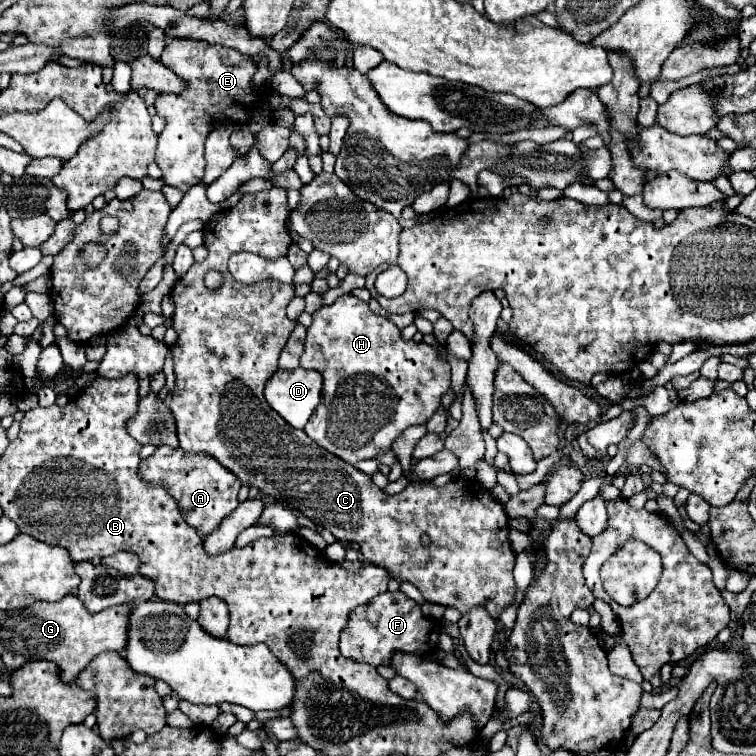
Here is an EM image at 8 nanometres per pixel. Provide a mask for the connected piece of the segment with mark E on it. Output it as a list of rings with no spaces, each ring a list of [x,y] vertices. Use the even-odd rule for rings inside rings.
[[[174,39],[166,45],[166,49],[160,57],[160,63],[164,67],[172,69],[184,81],[186,89],[182,93],[172,93],[172,95],[162,93],[162,101],[154,101],[156,113],[162,119],[166,119],[166,129],[160,133],[160,139],[158,139],[156,165],[162,169],[162,181],[166,185],[176,187],[182,193],[186,193],[190,187],[200,183],[204,177],[204,167],[206,167],[204,141],[210,135],[210,131],[214,129],[214,125],[222,119],[228,119],[232,123],[250,123],[252,119],[258,119],[258,117],[272,119],[272,109],[270,109],[270,103],[266,101],[270,91],[262,93],[260,89],[254,87],[254,73],[256,73],[258,65],[254,63],[254,59],[250,55],[238,53],[236,49],[228,49],[222,45],[210,45],[210,43],[192,41],[192,39]]]

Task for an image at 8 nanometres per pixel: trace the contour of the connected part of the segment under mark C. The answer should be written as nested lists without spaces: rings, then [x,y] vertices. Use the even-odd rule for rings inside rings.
[[[272,187],[268,191],[260,191],[260,193],[246,193],[234,207],[230,209],[224,209],[220,213],[216,213],[210,221],[204,223],[204,247],[208,249],[208,257],[202,261],[202,263],[196,263],[190,267],[190,271],[176,281],[174,289],[172,289],[172,299],[174,299],[174,305],[176,305],[176,311],[174,311],[174,329],[178,333],[178,341],[172,345],[172,355],[174,355],[174,373],[176,373],[176,387],[172,391],[172,399],[170,399],[170,409],[176,417],[176,425],[178,425],[178,439],[180,439],[180,447],[184,451],[192,451],[192,453],[208,453],[212,455],[214,459],[218,459],[224,467],[228,467],[236,477],[240,477],[242,483],[246,485],[254,485],[258,487],[264,495],[272,495],[276,499],[282,499],[282,503],[290,509],[296,509],[300,513],[304,513],[308,519],[312,519],[314,523],[320,523],[322,527],[326,527],[338,541],[342,543],[358,543],[360,545],[360,551],[364,553],[364,559],[368,563],[374,563],[374,565],[380,565],[380,567],[386,567],[390,571],[390,575],[398,581],[398,583],[412,583],[414,587],[420,589],[420,593],[424,595],[424,599],[432,599],[432,603],[438,603],[438,605],[444,605],[444,607],[456,607],[460,613],[468,613],[472,607],[484,607],[492,619],[496,619],[500,615],[502,609],[506,609],[512,599],[514,599],[514,593],[516,593],[516,585],[514,585],[514,577],[512,577],[512,569],[514,569],[514,561],[516,561],[516,555],[510,547],[510,541],[508,541],[508,515],[504,511],[504,507],[492,497],[492,493],[488,489],[484,489],[480,483],[476,483],[474,479],[466,479],[466,477],[456,477],[452,481],[448,481],[444,487],[434,487],[432,483],[411,482],[396,495],[386,495],[382,489],[378,489],[370,477],[362,471],[358,471],[354,465],[348,465],[344,463],[342,459],[330,455],[328,451],[324,451],[316,441],[312,441],[304,431],[300,429],[294,429],[294,427],[288,427],[288,423],[284,423],[284,419],[280,419],[280,415],[276,415],[276,411],[272,411],[272,407],[268,407],[266,399],[264,399],[264,383],[272,377],[272,371],[278,369],[278,357],[280,357],[280,351],[284,347],[284,343],[288,341],[292,329],[296,327],[296,321],[290,321],[286,317],[286,305],[294,299],[294,285],[290,283],[280,283],[276,279],[264,279],[264,281],[258,281],[258,283],[252,283],[252,285],[244,285],[244,283],[238,283],[234,281],[234,277],[230,275],[230,271],[226,269],[228,265],[228,259],[232,253],[240,253],[240,251],[250,251],[250,253],[256,253],[264,259],[278,259],[278,257],[284,257],[292,245],[292,237],[290,237],[290,231],[286,227],[286,221],[288,221],[288,215],[290,215],[290,207],[288,207],[288,199],[286,199],[286,191],[284,189],[278,189],[278,187]],[[210,269],[220,269],[222,275],[224,275],[224,285],[216,291],[208,291],[204,287],[204,275],[206,271]],[[422,535],[428,535],[430,537],[430,545],[422,545],[420,539]]]

